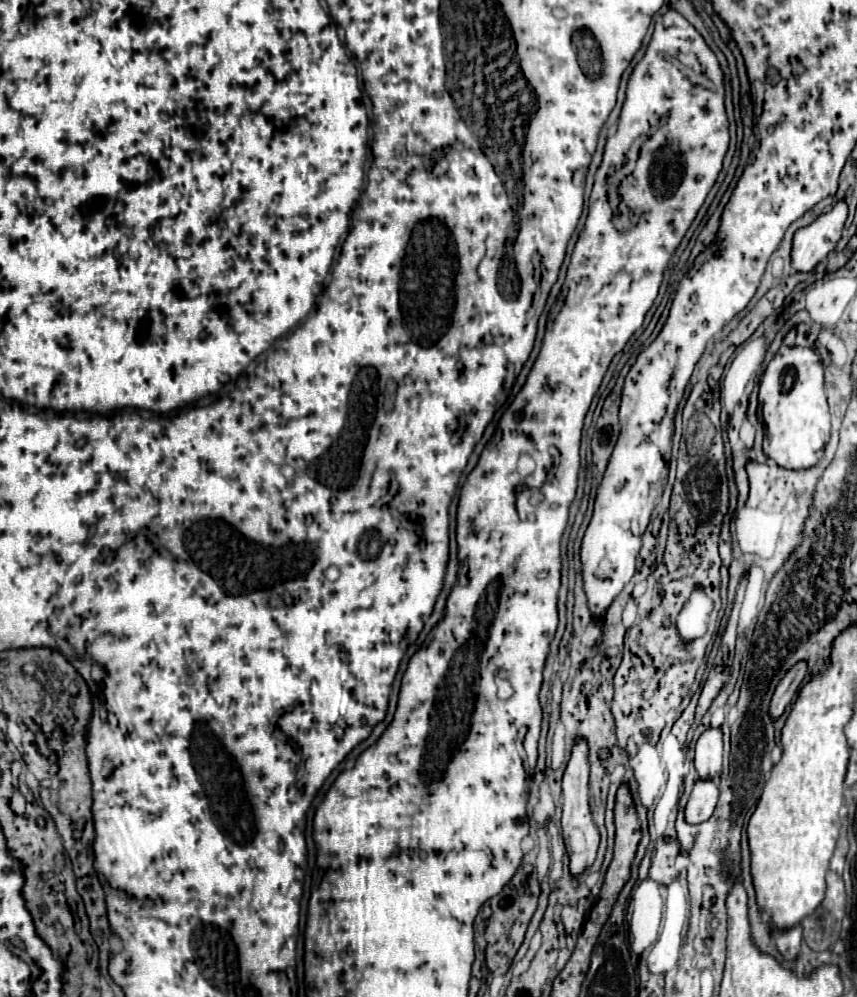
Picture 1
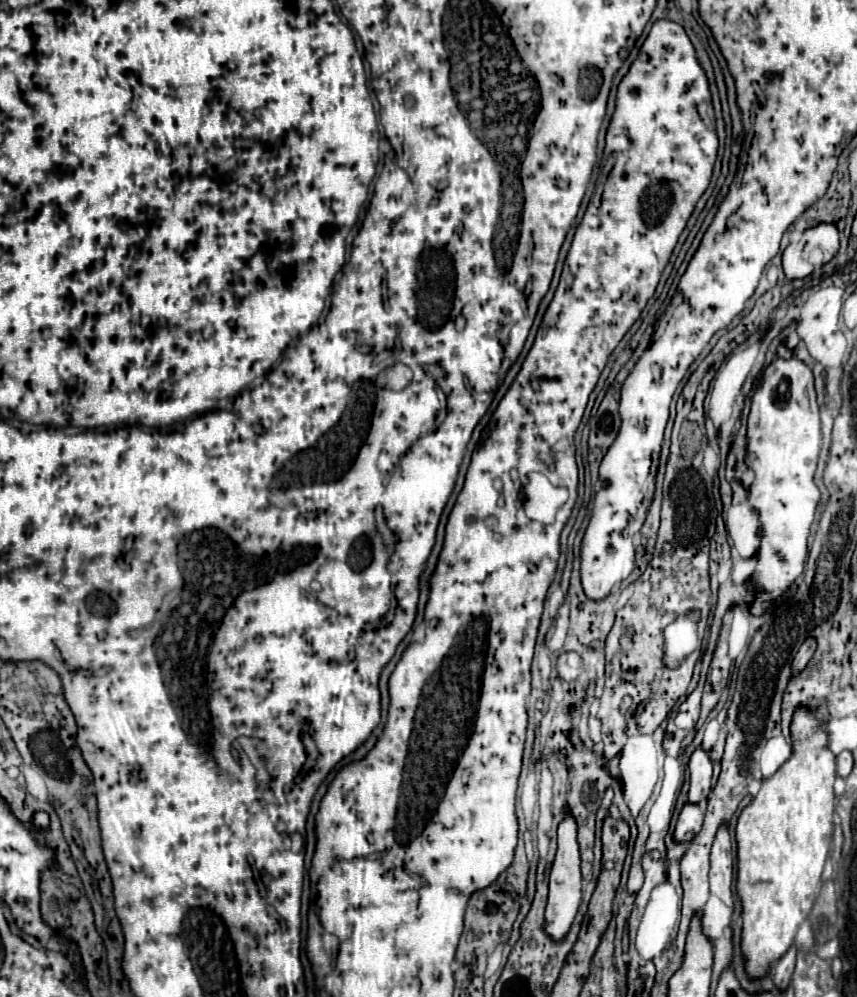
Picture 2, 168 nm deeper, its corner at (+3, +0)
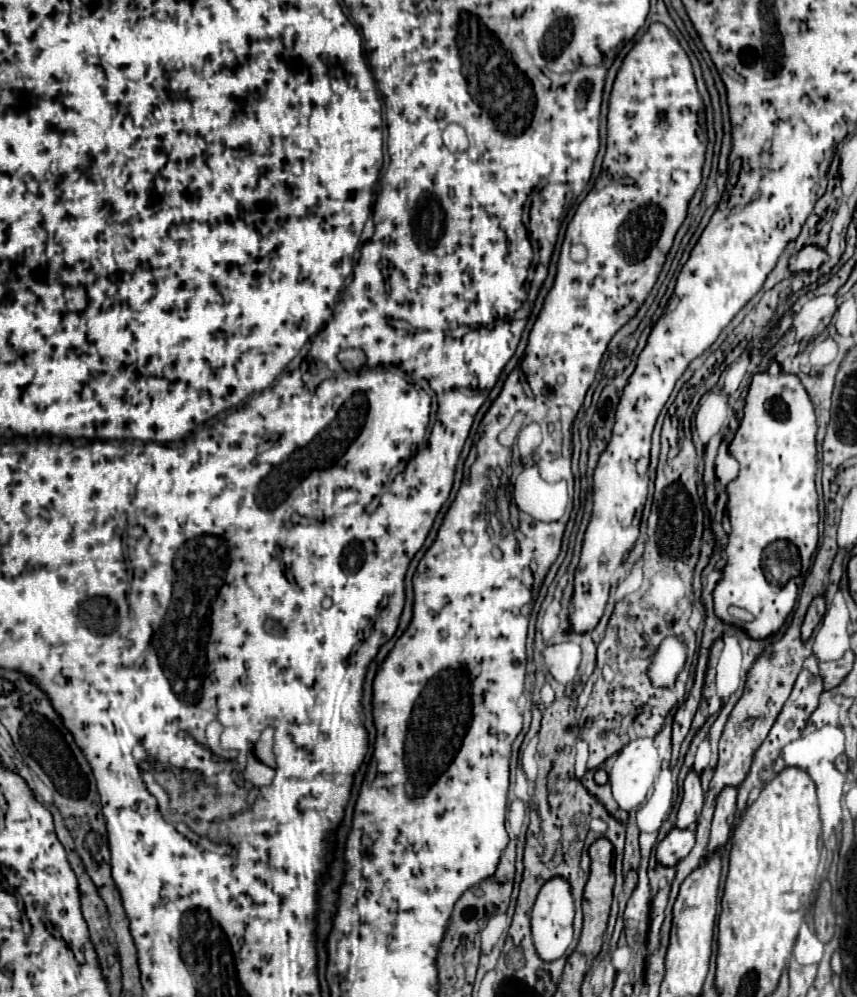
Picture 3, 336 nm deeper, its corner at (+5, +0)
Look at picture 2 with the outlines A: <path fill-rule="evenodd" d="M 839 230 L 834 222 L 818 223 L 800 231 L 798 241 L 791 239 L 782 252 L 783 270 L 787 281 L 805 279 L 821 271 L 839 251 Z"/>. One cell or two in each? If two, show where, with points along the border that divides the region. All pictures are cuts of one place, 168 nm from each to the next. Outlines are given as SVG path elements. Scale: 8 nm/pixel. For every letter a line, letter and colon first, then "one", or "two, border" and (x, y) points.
A: one

